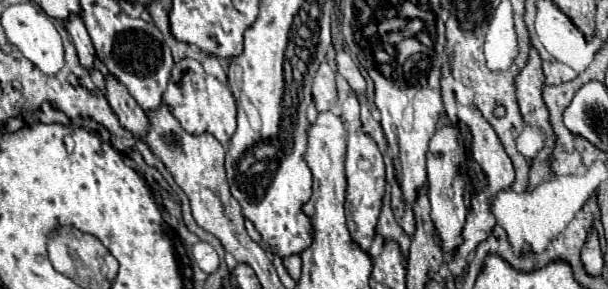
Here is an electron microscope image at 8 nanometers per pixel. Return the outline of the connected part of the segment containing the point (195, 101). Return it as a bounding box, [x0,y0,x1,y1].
[163,57,237,147]

